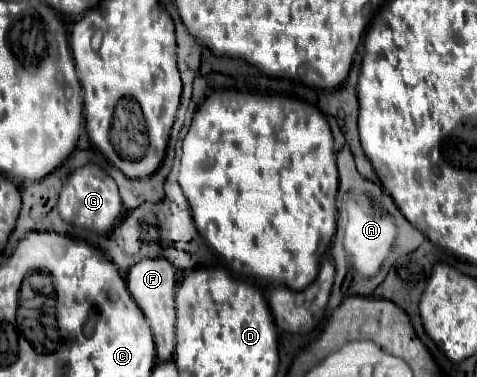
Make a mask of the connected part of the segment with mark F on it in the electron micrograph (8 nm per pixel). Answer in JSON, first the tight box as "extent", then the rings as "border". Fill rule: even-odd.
{"extent":[127,257,177,361],"border":[[[163,257],[141,259],[139,263],[135,263],[131,267],[131,271],[127,275],[127,289],[151,325],[157,359],[171,361],[173,353],[175,353],[175,291],[177,291],[175,267]]]}

